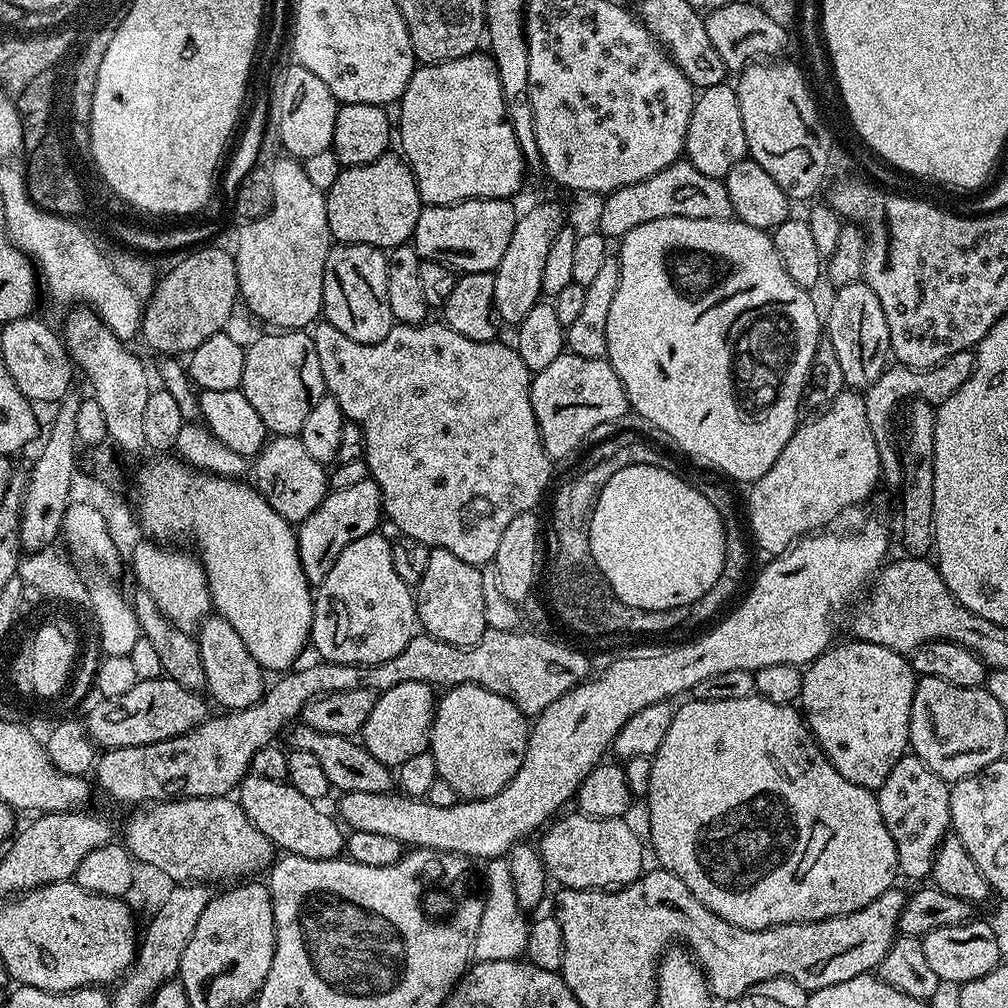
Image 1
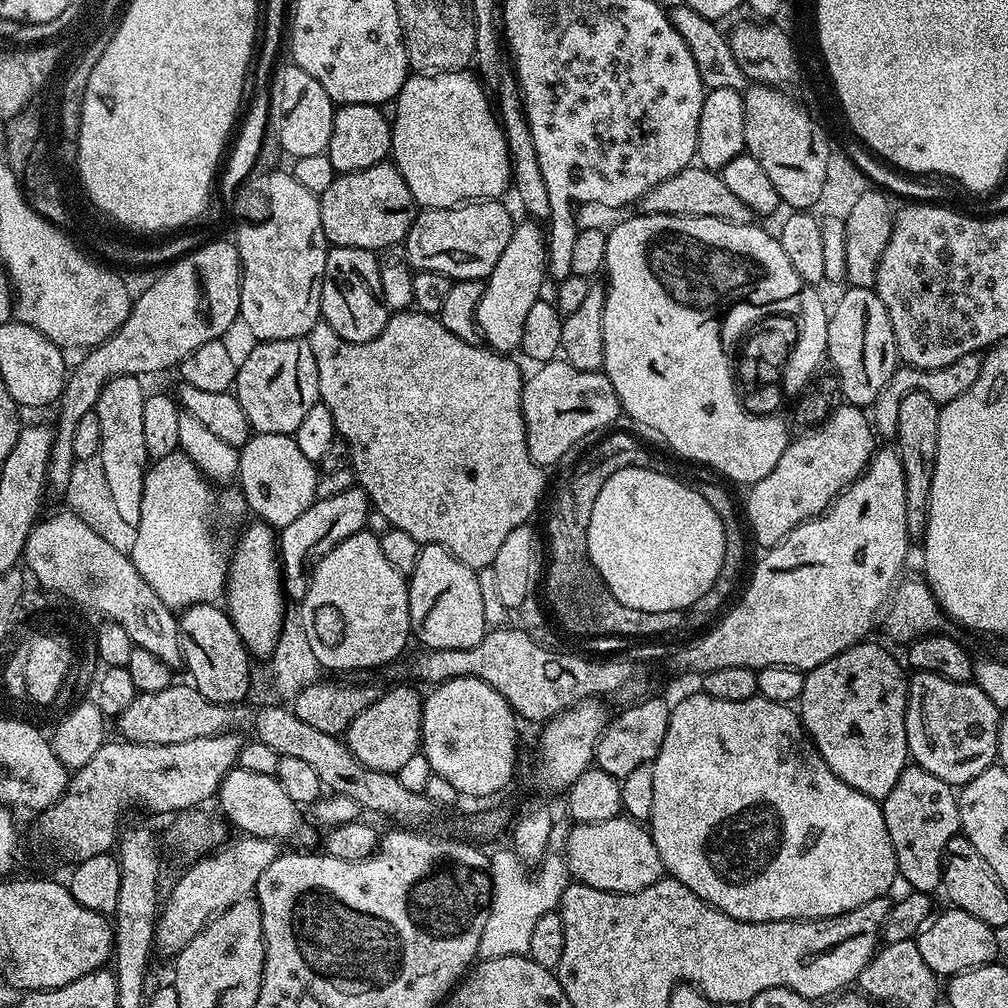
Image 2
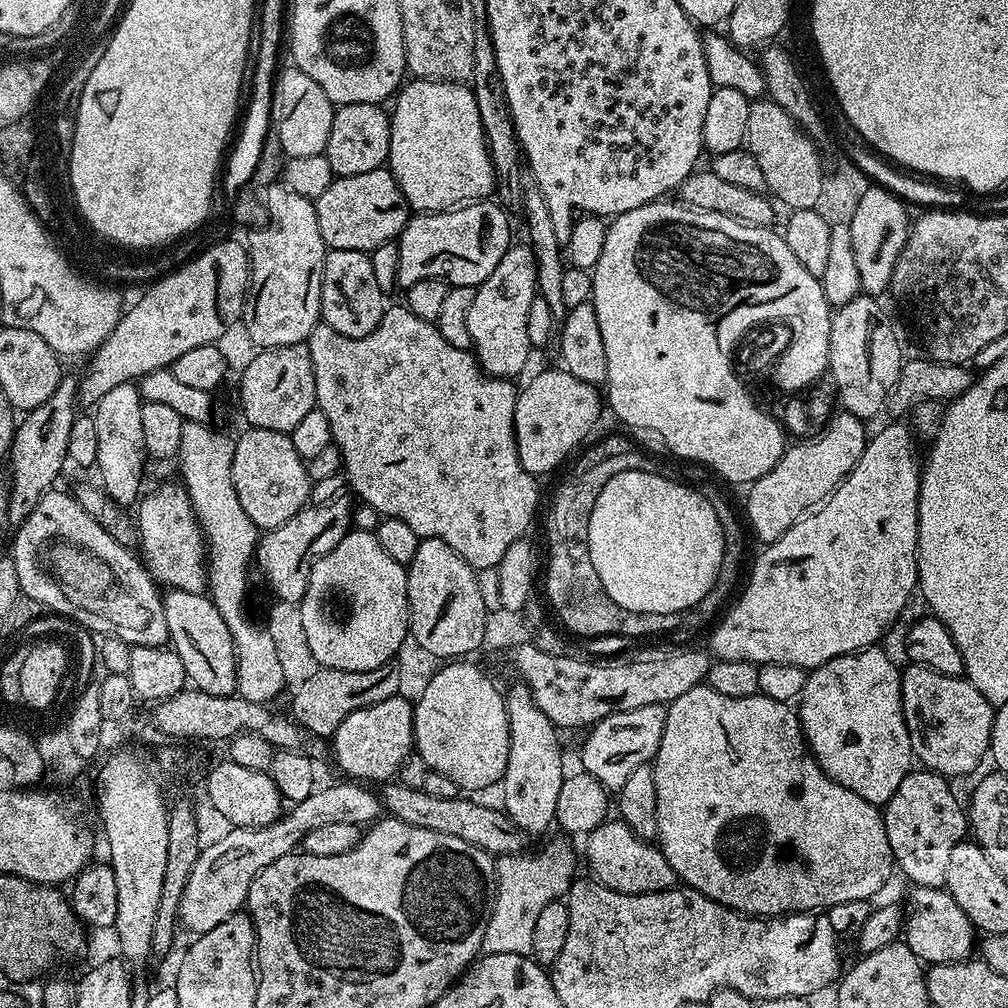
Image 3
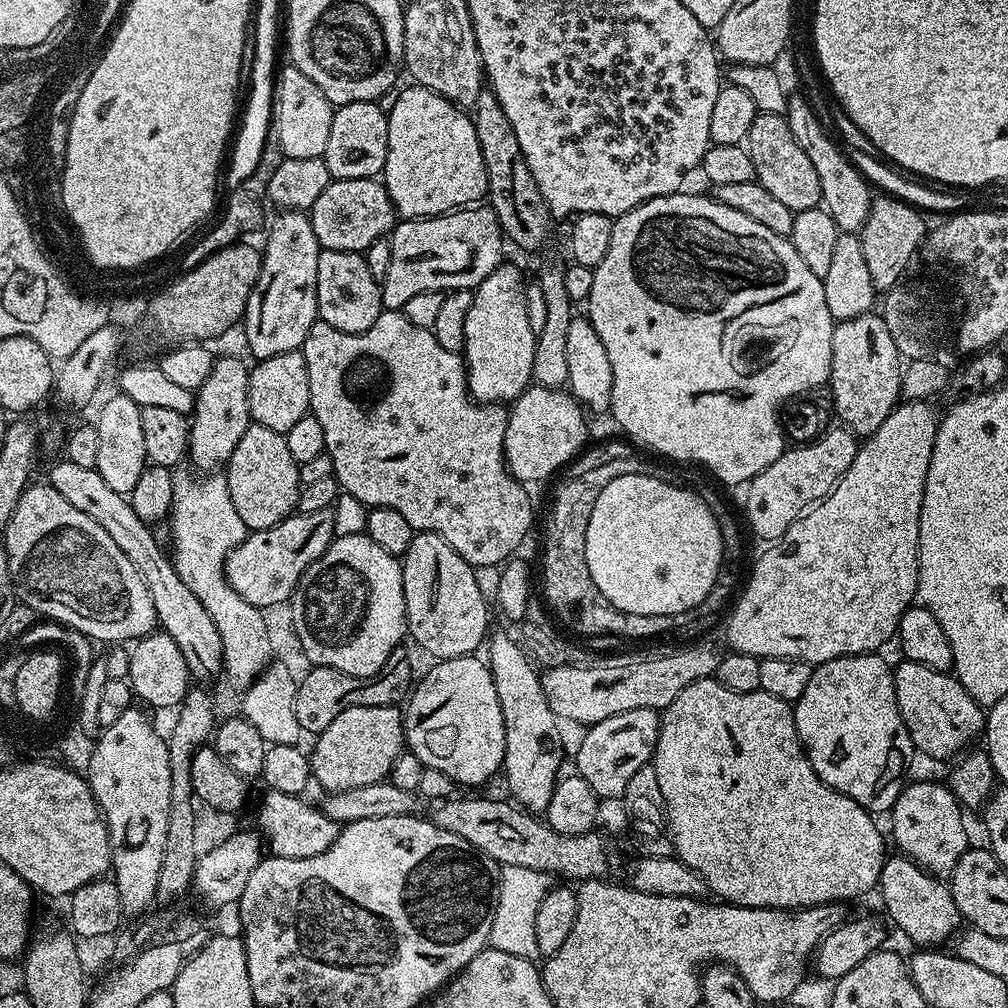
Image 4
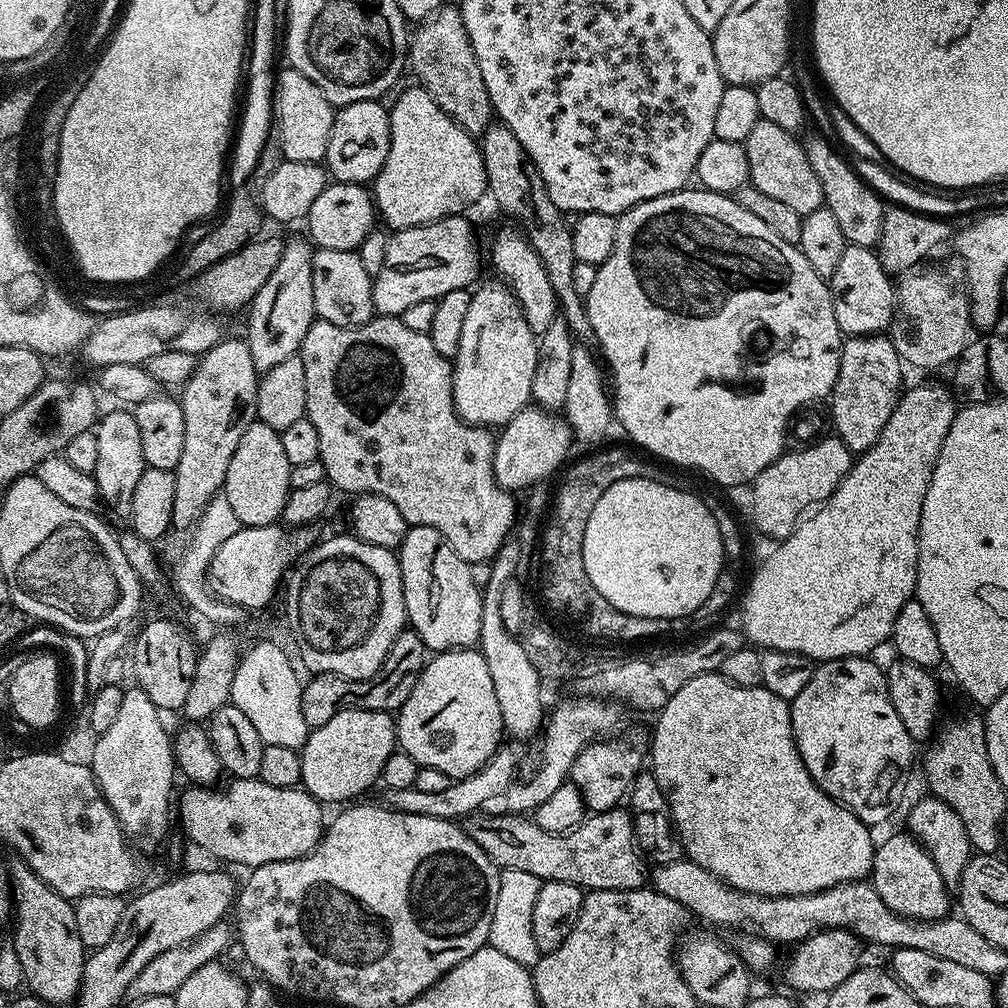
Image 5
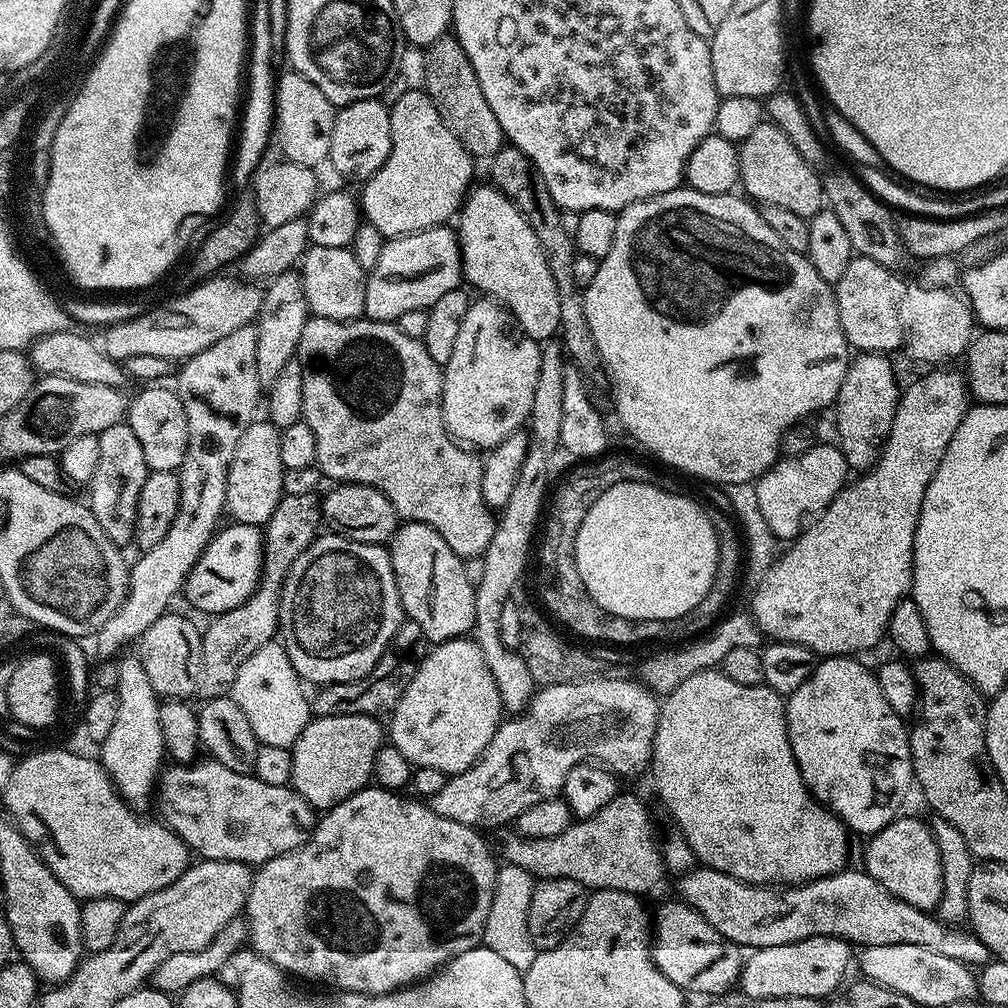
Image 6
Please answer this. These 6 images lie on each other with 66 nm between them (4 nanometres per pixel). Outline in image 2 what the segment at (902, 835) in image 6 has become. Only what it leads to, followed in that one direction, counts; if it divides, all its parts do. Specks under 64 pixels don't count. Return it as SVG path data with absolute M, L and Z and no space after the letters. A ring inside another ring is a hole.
M951 906L945 909L945 912L937 911L931 923L921 927L914 937L926 966L930 966L930 970L934 970L941 978L951 978L959 972L993 963L997 959L997 933L994 929L986 922L978 922L974 914L966 914L966 910Z

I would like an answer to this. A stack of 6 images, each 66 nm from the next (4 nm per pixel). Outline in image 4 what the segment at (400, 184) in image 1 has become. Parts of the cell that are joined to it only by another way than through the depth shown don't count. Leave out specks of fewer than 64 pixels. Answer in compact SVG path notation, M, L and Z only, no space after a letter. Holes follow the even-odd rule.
M350 178L349 180L331 180L322 190L318 202L310 210L310 219L314 238L318 238L321 249L346 250L347 252L364 253L375 240L383 240L398 223L396 208L383 183L376 178Z

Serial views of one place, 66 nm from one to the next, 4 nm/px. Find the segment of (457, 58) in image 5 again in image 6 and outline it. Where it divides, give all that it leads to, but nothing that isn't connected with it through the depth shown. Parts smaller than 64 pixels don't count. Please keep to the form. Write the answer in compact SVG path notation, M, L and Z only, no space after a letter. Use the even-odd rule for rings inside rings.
M445 34L428 45L426 55L423 87L434 102L442 122L450 126L458 142L473 158L495 156L499 148L505 147L506 137L498 118L494 118L494 110L490 110L490 102L486 102L486 94L482 94L482 86L478 86L478 74L474 74L474 66L470 66L466 50L462 50L455 35Z

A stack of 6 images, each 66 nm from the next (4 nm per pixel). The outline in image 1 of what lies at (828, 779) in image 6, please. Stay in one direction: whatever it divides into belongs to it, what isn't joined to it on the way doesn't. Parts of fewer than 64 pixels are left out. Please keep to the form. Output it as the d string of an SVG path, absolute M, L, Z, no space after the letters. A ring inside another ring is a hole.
M852 638L849 641L849 644L833 643L831 648L803 669L804 681L798 704L816 737L816 743L827 754L838 774L863 788L879 790L882 782L886 782L886 774L894 770L894 762L909 751L910 706L914 702L918 676L913 672L907 655L865 640Z

